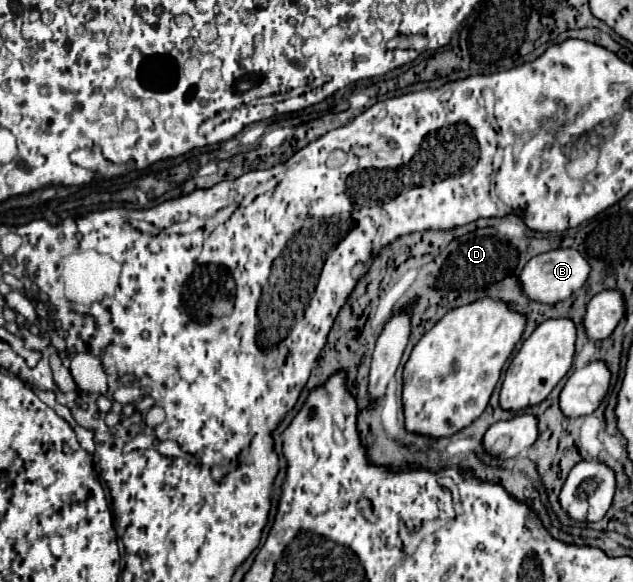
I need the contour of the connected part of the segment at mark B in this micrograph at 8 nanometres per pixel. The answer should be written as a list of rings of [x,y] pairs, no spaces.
[[[555,249],[527,261],[523,271],[519,273],[519,287],[523,289],[523,295],[527,299],[553,305],[557,301],[567,299],[573,291],[581,289],[581,285],[587,281],[589,271],[589,263],[575,249]]]

